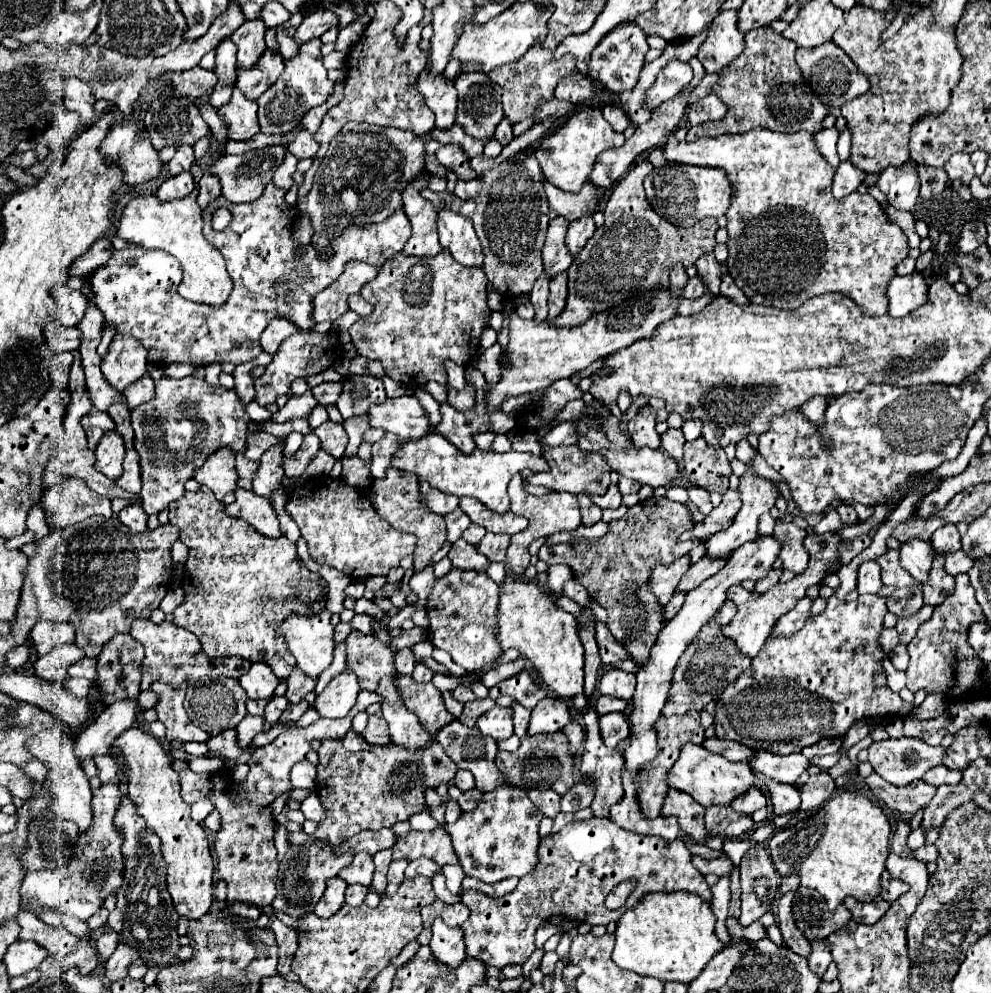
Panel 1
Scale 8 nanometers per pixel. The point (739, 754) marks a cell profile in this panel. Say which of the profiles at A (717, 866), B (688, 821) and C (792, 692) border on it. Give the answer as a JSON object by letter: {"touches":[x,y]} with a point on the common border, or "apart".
{"A":"apart","B":"apart","C":{"touches":[736,741]}}

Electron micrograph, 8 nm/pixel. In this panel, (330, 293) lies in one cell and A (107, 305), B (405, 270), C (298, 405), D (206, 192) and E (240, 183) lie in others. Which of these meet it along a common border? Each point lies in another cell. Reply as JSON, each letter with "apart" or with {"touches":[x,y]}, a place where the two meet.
{"A":{"touches":[335,280]},"B":{"touches":[369,281]},"C":"apart","D":"apart","E":"apart"}

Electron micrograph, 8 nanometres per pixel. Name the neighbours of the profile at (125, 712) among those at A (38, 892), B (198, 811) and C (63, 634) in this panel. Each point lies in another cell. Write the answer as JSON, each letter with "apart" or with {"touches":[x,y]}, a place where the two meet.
{"A":{"touches":[100,753]},"B":"apart","C":"apart"}

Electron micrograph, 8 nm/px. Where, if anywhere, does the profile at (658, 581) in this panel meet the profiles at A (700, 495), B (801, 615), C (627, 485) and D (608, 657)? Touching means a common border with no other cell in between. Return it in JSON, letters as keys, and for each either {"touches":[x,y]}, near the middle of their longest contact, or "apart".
{"A":"apart","B":"apart","C":"apart","D":"apart"}

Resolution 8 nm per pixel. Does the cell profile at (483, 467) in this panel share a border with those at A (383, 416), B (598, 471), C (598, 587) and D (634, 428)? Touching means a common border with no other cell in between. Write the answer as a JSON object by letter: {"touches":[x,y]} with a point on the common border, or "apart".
{"A":{"touches":[417,438]},"B":{"touches":[548,466]},"C":"apart","D":"apart"}

